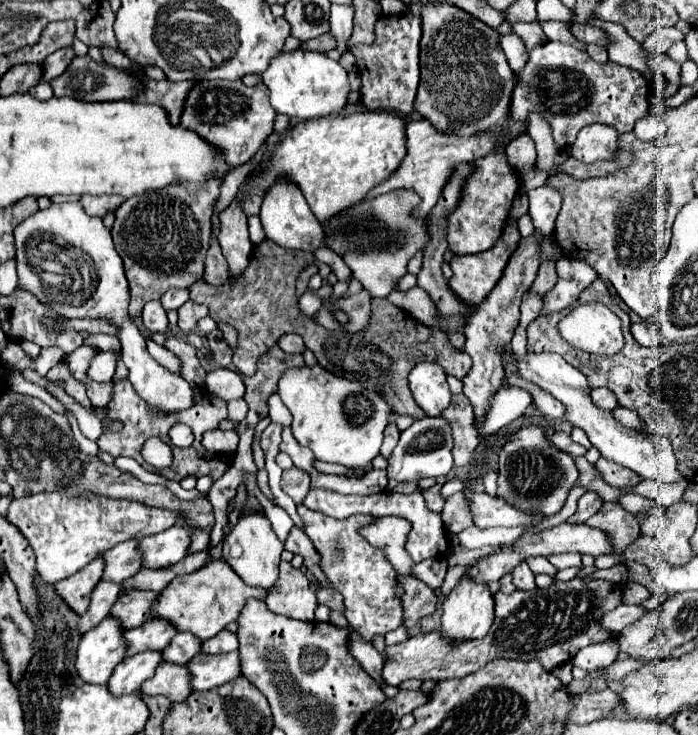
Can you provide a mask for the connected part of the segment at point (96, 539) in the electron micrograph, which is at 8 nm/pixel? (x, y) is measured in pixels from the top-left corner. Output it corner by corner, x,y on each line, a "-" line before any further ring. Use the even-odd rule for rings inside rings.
37,493
23,499
13,499
7,509
7,521
13,523
29,541
37,557
39,577
55,585
83,569
101,551
129,541
131,537
147,537
169,529
179,513
169,509
155,509
137,501
121,501
107,497
69,497
63,493

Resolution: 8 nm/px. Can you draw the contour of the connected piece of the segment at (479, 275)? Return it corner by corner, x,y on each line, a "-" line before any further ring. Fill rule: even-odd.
515,221
515,225
509,225
505,229
503,237
489,251
483,251
483,253
477,253
477,255
455,255
455,267
453,267
455,275
453,275
453,279
449,279
449,285
457,293
457,297
461,297
465,303
479,305
479,301
483,301
483,297
487,297
487,293
491,293
491,289
497,285
499,277
503,275
503,269
507,267
511,253
519,245
519,239
521,239
521,235
519,235
517,221
-
511,235
513,235
513,247
511,247

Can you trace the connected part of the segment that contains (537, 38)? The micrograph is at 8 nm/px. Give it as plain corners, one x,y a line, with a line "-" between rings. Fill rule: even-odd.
537,22
515,23
512,25
513,33
521,37
526,49
530,52
533,47
541,45
547,41
545,33

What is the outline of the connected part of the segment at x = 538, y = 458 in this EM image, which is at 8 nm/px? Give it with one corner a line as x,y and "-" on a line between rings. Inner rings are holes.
523,427
513,433
511,439
499,451
499,489
497,497
505,499
513,507
525,511
541,511
545,515
555,515
565,505
565,499
575,485
579,471
575,461
559,451
547,437
541,427

